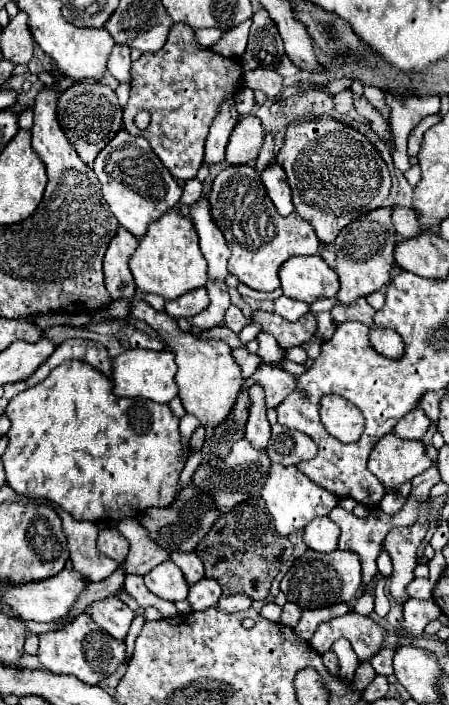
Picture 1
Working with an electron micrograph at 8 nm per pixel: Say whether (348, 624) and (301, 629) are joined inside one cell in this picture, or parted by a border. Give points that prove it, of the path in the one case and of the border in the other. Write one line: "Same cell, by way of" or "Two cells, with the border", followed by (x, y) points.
Two cells, with the border (311, 643), (312, 636), (321, 623), (335, 619), (335, 617), (342, 617), (349, 610)

